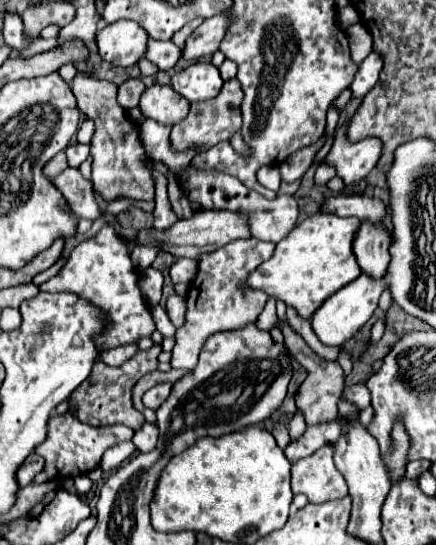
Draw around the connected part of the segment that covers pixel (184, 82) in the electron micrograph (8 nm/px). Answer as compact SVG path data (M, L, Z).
M195 62L185 70L173 74L171 86L189 102L203 102L219 94L223 78L211 62Z

